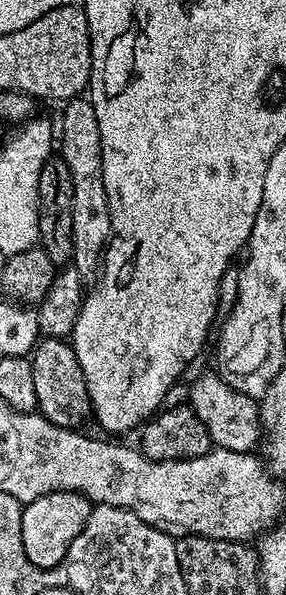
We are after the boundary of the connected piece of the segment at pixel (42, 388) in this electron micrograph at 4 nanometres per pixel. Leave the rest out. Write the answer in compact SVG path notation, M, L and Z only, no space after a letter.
M45 337L40 340L31 352L35 369L35 397L37 411L47 421L60 427L80 428L81 422L93 414L93 402L87 393L87 381L75 357L72 342L61 337Z

